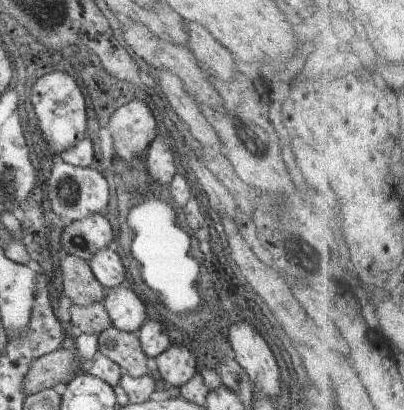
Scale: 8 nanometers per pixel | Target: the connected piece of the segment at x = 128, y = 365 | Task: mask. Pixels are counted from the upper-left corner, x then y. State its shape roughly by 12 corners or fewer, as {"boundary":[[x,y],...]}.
{"boundary":[[114,326],[97,335],[99,350],[134,378],[148,375],[138,335]]}

